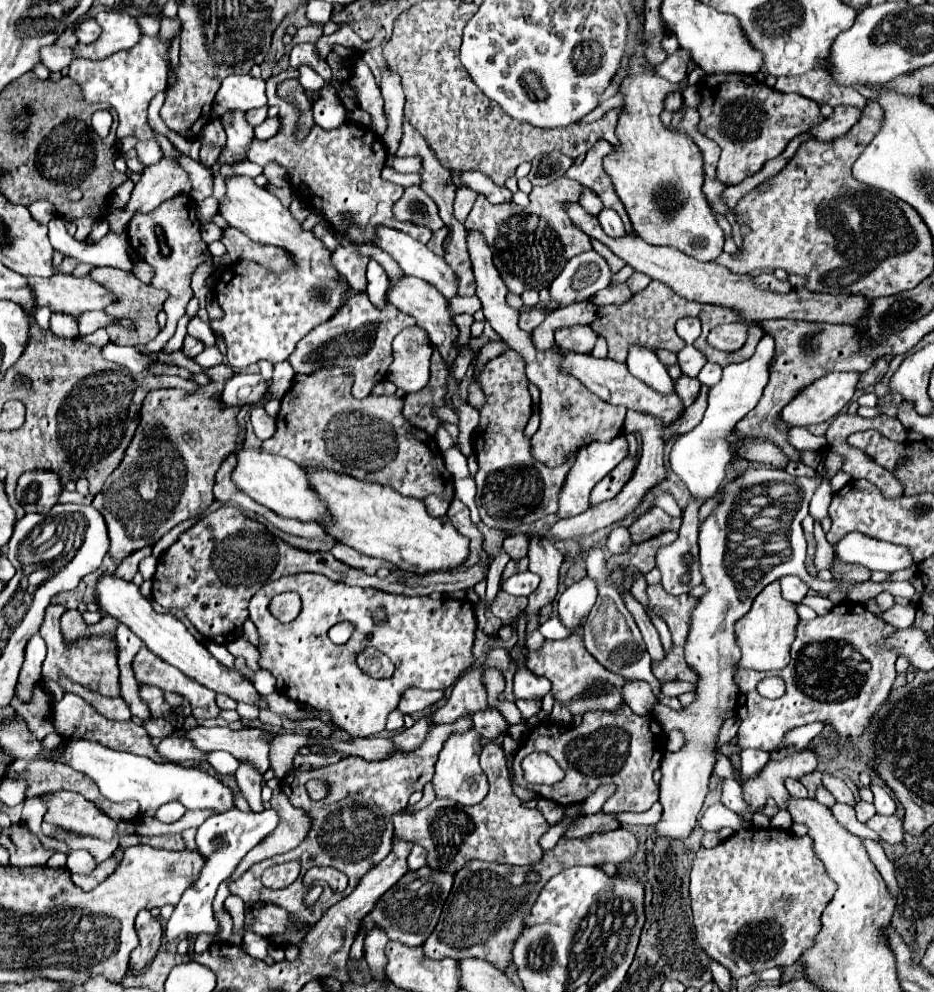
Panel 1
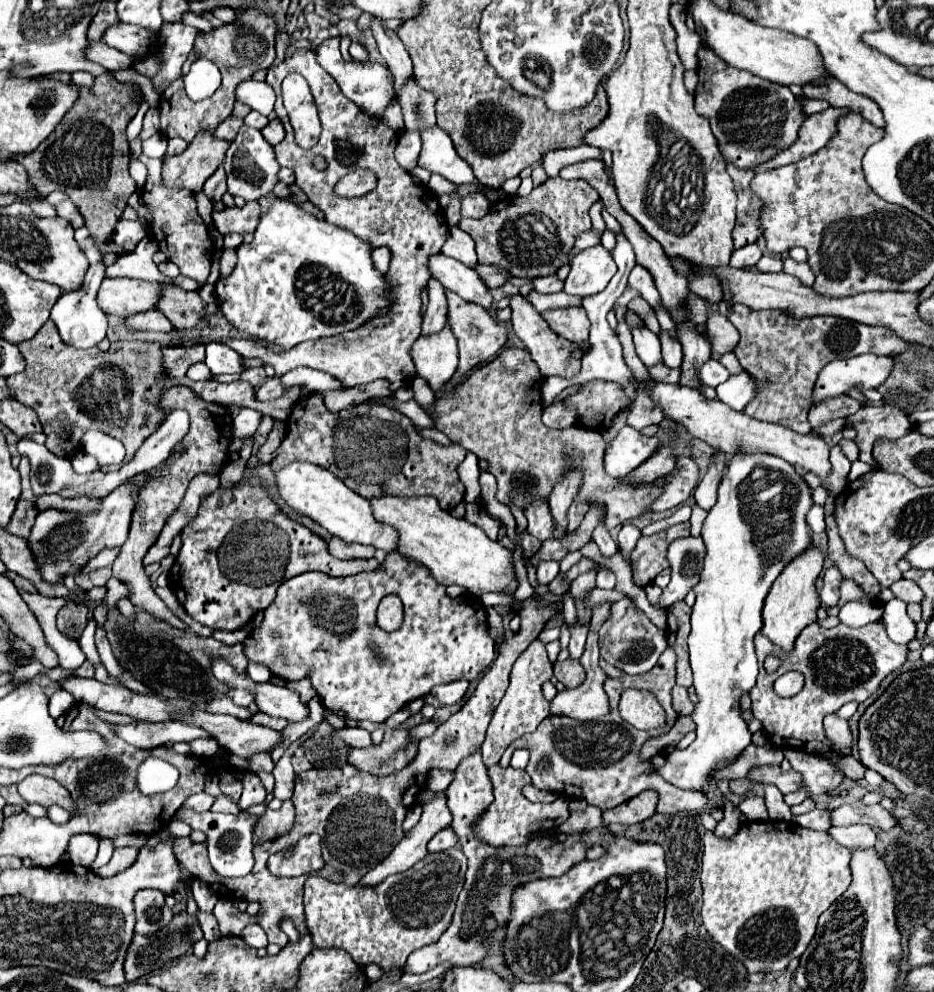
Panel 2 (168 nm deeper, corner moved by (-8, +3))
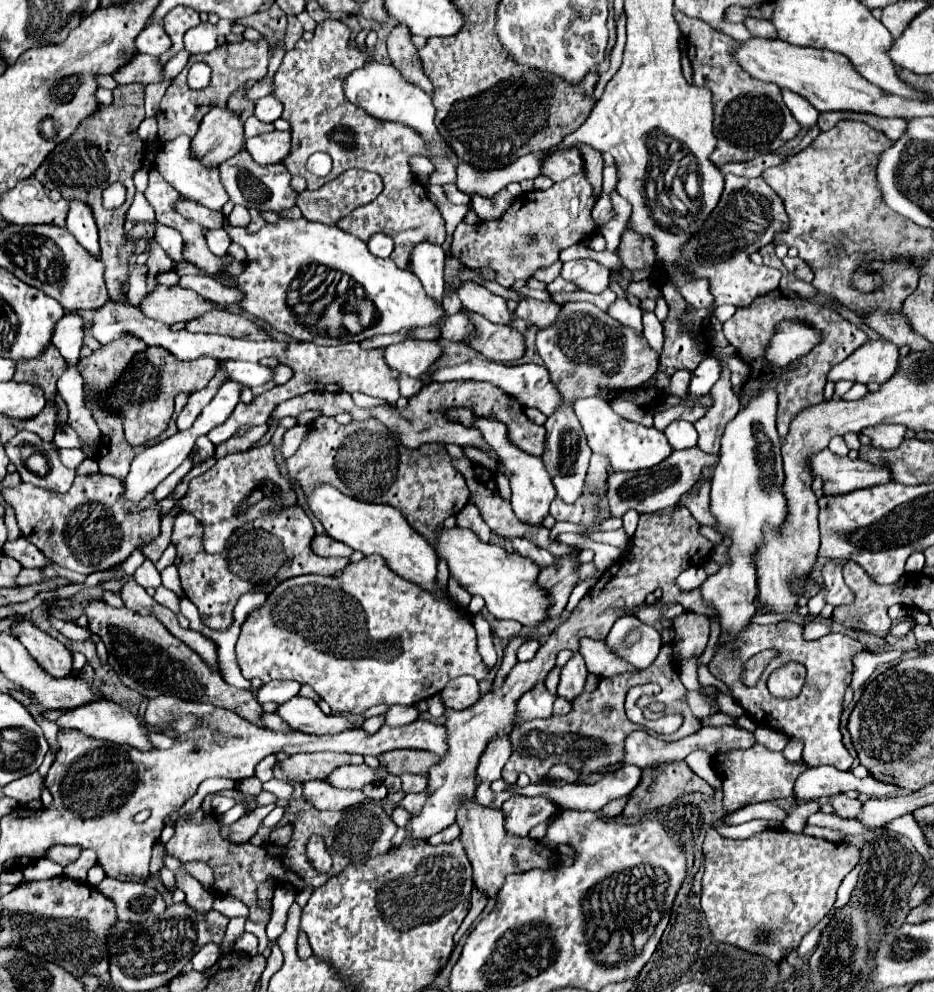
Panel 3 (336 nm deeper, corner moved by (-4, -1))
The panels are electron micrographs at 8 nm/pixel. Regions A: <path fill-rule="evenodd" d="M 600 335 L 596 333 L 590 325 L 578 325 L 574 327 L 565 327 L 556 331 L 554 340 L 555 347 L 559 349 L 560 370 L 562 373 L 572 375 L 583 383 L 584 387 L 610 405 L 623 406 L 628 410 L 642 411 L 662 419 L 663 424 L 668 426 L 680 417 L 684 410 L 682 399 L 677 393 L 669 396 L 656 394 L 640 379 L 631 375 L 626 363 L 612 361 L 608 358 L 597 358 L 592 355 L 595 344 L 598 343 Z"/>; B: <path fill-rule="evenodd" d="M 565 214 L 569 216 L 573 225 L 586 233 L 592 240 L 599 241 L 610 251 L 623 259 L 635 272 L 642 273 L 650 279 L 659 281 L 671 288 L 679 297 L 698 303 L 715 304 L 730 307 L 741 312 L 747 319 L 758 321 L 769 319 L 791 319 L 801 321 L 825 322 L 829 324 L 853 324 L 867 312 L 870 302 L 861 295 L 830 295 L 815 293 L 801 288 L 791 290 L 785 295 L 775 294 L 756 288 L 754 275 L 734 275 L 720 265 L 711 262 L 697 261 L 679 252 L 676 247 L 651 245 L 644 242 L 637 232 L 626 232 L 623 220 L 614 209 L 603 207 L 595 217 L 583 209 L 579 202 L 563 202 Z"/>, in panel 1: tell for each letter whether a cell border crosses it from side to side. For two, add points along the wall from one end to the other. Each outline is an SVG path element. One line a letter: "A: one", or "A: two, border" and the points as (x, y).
A: two, border (559, 350), (575, 352), (591, 354)
B: two, border (597, 217), (596, 219), (600, 226), (610, 236), (617, 237), (626, 232)

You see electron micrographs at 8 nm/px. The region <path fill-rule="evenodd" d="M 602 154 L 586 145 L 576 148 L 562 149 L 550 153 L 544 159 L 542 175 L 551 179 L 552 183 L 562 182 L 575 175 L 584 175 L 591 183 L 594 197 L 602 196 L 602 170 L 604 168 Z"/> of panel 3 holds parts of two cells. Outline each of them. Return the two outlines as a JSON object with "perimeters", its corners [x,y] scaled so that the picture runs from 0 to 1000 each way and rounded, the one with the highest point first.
{"perimeters":[[[[619,146],[625,161],[625,177],[633,184],[636,199],[645,198],[645,171],[647,169],[645,155],[627,146]]],[[[620,149],[589,154],[581,162],[580,176],[589,179],[591,184],[602,183],[611,177],[625,176],[625,161]]]]}

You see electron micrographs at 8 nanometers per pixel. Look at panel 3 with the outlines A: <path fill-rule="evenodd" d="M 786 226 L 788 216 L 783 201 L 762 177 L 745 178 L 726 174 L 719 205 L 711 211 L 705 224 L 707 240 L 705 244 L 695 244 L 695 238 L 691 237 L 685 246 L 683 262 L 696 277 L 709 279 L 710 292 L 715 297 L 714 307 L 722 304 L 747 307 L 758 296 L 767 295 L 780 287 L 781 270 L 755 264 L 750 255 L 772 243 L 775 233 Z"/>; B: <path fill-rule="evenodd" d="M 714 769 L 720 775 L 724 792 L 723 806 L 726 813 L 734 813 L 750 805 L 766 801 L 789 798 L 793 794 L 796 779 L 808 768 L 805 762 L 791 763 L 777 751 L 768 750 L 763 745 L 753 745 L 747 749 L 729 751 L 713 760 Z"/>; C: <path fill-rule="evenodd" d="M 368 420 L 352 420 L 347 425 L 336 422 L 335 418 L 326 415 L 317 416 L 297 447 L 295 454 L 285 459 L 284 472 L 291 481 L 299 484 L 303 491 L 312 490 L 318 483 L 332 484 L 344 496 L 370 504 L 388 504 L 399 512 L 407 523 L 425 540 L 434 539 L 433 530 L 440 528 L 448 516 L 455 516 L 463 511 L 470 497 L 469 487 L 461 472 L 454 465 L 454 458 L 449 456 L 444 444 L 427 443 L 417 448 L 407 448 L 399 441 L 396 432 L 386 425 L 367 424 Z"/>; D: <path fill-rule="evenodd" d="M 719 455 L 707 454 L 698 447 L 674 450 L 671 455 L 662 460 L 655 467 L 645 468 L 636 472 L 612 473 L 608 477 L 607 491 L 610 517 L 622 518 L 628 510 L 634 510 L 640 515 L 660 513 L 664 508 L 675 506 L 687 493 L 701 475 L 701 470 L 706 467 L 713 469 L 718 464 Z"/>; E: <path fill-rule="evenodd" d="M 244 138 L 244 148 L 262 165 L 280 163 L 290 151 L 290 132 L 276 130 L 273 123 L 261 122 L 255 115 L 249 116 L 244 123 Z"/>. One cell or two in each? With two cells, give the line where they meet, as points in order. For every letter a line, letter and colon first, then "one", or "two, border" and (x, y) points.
A: one
B: one
C: one
D: one
E: two, border (274, 129), (259, 134), (245, 139)

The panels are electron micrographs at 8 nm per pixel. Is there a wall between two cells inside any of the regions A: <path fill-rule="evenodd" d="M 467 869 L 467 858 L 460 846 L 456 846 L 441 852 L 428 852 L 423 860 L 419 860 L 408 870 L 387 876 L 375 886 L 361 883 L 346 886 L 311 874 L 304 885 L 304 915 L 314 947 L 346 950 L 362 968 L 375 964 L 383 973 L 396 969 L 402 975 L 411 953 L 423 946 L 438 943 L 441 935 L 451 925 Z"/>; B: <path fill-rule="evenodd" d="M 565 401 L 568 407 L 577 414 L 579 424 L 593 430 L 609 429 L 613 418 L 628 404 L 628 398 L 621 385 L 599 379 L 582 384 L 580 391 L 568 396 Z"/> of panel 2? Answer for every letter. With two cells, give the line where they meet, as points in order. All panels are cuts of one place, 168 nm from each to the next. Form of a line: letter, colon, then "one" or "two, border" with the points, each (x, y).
A: one
B: one

